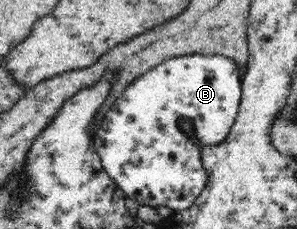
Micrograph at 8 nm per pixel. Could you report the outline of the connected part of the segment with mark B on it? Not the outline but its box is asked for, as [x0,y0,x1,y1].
[92,54,243,213]

